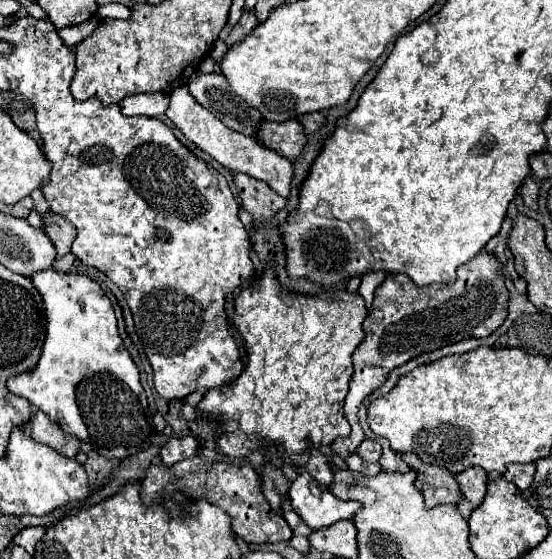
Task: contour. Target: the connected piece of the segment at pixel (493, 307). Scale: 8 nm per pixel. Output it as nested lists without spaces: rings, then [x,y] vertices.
[[[481,251],[469,263],[457,269],[457,281],[451,285],[425,285],[417,287],[405,275],[387,275],[381,287],[375,291],[373,309],[363,321],[365,339],[353,353],[353,377],[349,383],[349,393],[345,397],[345,417],[351,425],[349,437],[339,437],[333,441],[331,451],[343,461],[355,453],[359,443],[365,439],[363,429],[357,421],[357,409],[361,401],[377,389],[387,373],[409,359],[463,341],[471,337],[489,337],[507,317],[507,289],[501,263]]]

